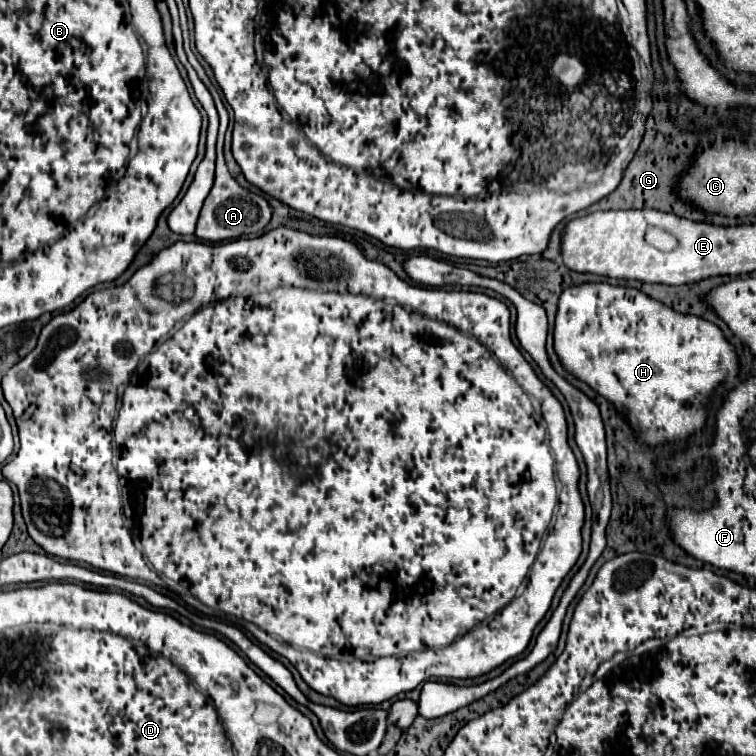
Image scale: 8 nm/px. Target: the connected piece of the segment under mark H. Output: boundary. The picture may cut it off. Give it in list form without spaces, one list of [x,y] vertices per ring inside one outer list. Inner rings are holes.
[[[584,283],[562,291],[554,327],[554,349],[562,365],[612,401],[640,431],[640,441],[650,447],[684,439],[704,427],[710,391],[722,379],[738,373],[738,357],[714,323],[694,315],[678,315],[636,289],[612,287],[608,283]]]

